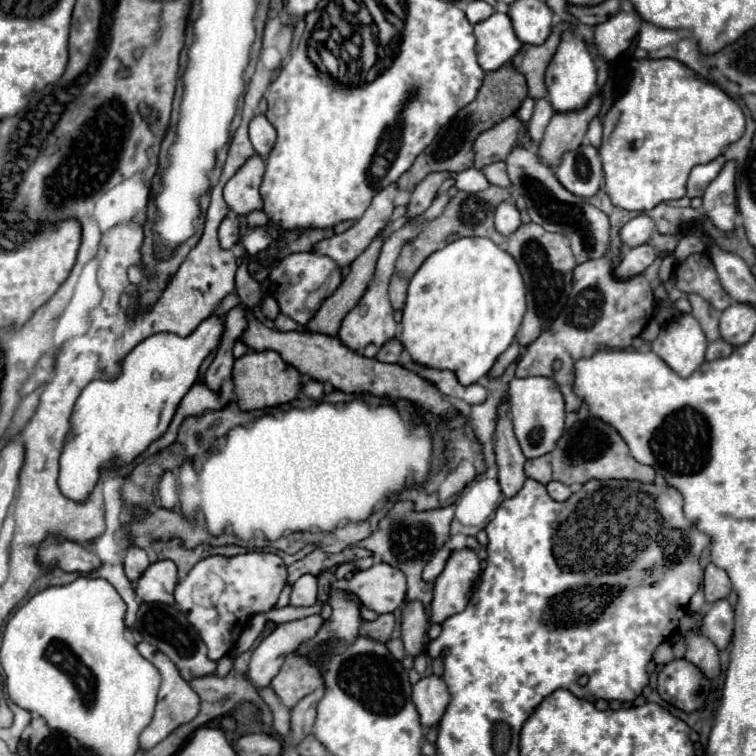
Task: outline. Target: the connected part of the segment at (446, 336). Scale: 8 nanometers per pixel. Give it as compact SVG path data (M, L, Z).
M484 237L456 239L432 253L408 285L402 345L414 363L448 369L460 385L478 383L510 347L524 317L524 281L516 261Z

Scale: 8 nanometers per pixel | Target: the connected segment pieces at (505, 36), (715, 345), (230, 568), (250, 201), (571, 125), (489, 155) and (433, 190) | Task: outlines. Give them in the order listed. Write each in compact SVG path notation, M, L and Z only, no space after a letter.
M494 13L488 19L476 23L474 35L478 41L478 61L484 71L502 67L522 47L512 31L512 23L508 23L508 15L504 13Z
M716 339L716 341L712 341L712 343L708 345L706 359L720 359L720 357L724 357L724 355L730 355L732 349L734 349L734 347L732 347L728 341Z
M248 551L234 557L216 555L202 559L192 567L188 577L176 585L174 597L176 607L184 611L186 619L196 627L196 631L200 631L200 637L210 647L208 655L218 661L236 645L238 633L246 621L246 613L242 609L250 609L250 617L256 613L268 613L276 605L284 585L286 565L278 555Z
M252 155L238 171L236 175L226 183L224 187L224 201L228 207L238 215L248 215L250 211L262 209L262 197L260 197L260 183L264 177L264 159L260 155Z
M596 95L584 109L574 111L574 113L554 113L550 119L542 143L538 145L536 155L548 165L548 167L558 167L560 159L564 153L574 151L576 147L582 145L582 139L586 137L586 129L590 119L598 113L600 109L600 97Z
M512 115L478 135L474 143L474 167L482 169L494 161L504 161L510 151L520 145L530 149L534 143L526 131L526 125L516 115Z
M442 171L442 173L430 173L426 175L426 179L422 179L414 191L412 191L412 197L410 197L410 203L408 203L408 219L420 215L422 211L426 211L430 207L430 203L434 201L436 193L438 193L438 187L450 177L450 173Z

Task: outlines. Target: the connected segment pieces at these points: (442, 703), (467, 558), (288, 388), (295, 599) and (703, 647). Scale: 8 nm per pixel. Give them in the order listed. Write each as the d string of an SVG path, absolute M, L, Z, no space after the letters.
M428 675L428 677L422 677L414 685L412 701L420 713L422 725L432 727L434 723L438 723L442 719L442 715L450 703L450 693L448 693L448 687L442 681L442 677Z
M460 549L452 551L450 559L446 561L444 571L434 581L434 599L432 599L432 621L442 623L450 615L456 615L464 611L475 589L477 579L480 576L480 559L472 549Z
M252 351L236 359L234 363L234 385L236 385L236 403L242 411L266 409L290 403L298 397L302 389L302 375L296 367L288 365L276 351Z
M302 575L294 585L292 585L292 595L290 595L290 605L294 607L310 607L318 599L318 587L316 587L316 577L314 575Z
M696 629L694 633L690 633L686 637L688 649L686 649L686 659L690 663L694 663L696 667L700 667L704 671L704 675L708 675L708 679L716 681L718 673L720 673L720 659L718 659L718 649L712 641L708 641L706 637L698 635Z

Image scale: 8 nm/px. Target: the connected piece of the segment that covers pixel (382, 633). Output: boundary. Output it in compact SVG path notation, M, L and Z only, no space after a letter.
M392 613L380 615L374 621L362 619L362 623L360 623L360 635L374 639L374 641L380 641L380 643L386 643L390 639L392 629L394 629L394 615Z

